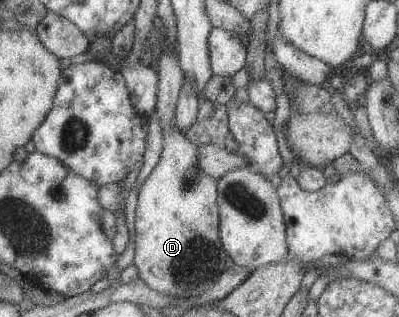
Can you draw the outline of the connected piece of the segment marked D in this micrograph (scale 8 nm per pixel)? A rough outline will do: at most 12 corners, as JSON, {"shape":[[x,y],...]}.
{"shape":[[164,22],[160,159],[138,190],[133,264],[201,296],[225,272],[217,179],[176,128],[184,85]]}

